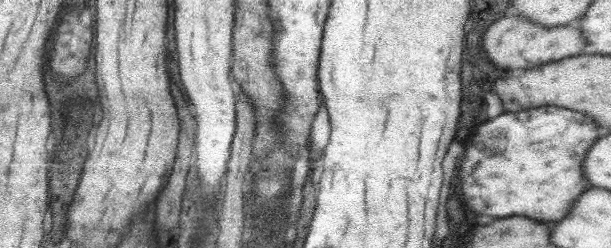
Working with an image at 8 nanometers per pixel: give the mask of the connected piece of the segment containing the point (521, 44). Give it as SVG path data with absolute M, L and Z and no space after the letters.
M521 16L501 18L495 24L491 24L483 35L483 50L485 50L485 56L495 66L505 68L505 70L507 68L525 68L527 70L527 68L535 68L539 64L577 56L581 52L589 53L587 40L577 24L575 24L575 28L573 25L547 28L541 24L531 24Z

